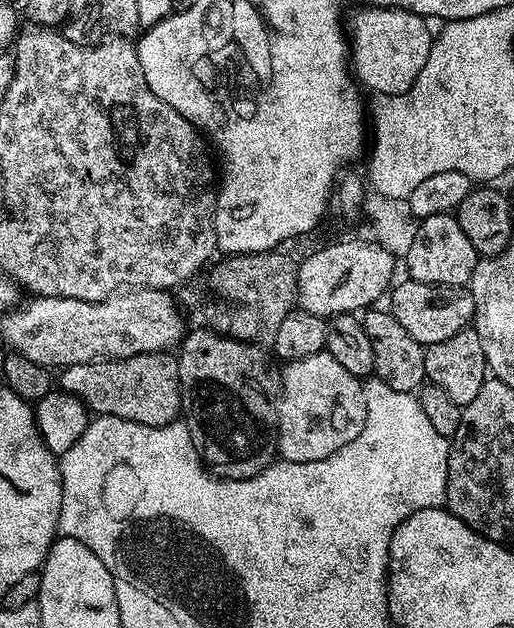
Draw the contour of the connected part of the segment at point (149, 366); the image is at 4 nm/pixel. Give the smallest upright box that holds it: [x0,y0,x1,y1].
[57,351,181,427]

